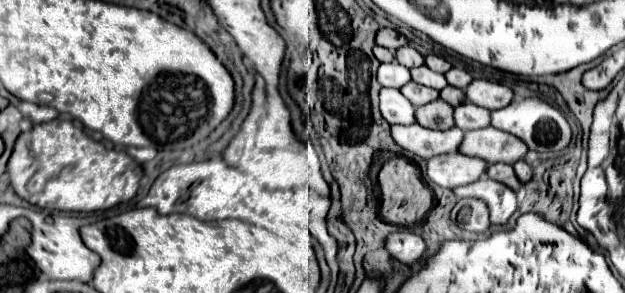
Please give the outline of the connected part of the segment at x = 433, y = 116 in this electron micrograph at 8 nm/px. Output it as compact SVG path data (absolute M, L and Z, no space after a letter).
M440 99L426 103L416 109L416 121L428 129L450 129L454 125L452 119L452 107Z

